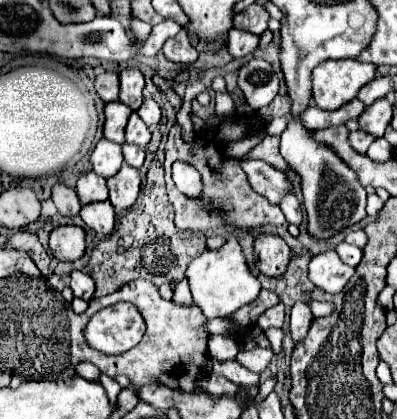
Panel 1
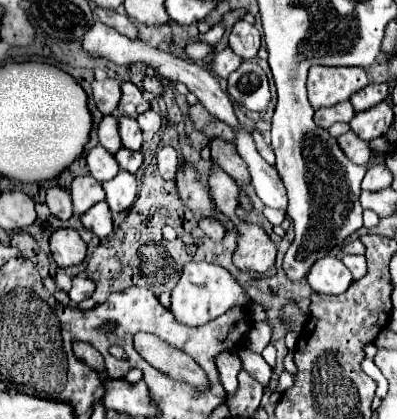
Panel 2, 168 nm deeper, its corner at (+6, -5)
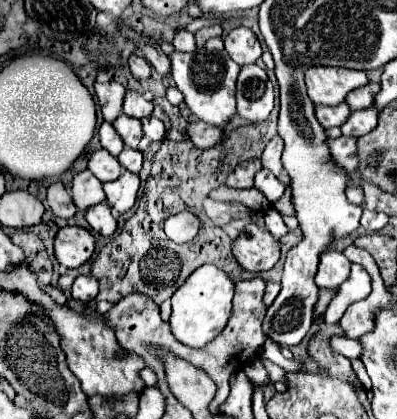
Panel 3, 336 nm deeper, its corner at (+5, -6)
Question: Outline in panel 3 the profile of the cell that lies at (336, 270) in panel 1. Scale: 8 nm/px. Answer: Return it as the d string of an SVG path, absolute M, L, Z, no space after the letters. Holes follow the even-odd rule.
M325 250L319 260L319 270L315 276L315 284L319 288L339 288L349 278L351 262L335 250Z

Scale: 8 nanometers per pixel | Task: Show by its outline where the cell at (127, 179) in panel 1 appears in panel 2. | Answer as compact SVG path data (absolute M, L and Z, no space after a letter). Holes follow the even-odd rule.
M120 171L114 179L102 183L106 191L106 203L114 215L126 211L136 199L136 179L132 173Z

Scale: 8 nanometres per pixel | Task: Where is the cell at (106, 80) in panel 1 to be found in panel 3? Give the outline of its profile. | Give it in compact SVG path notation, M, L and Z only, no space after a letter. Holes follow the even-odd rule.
M107 82L107 84L95 84L95 94L99 98L99 106L103 112L103 118L107 122L115 122L115 118L121 114L121 106L123 106L123 96L125 96L125 88L119 82Z

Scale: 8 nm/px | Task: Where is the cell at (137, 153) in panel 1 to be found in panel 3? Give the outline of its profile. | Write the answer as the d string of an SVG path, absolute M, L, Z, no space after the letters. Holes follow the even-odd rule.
M123 148L123 152L117 156L117 160L119 160L119 164L121 164L125 170L137 174L137 172L141 170L141 160L143 160L143 156L141 156L139 150Z

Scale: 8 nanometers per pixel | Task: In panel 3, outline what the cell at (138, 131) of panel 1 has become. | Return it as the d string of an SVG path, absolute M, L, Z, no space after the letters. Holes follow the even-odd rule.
M121 114L121 116L113 122L113 126L115 126L115 130L119 132L119 136L123 138L125 146L129 146L129 148L137 148L137 146L139 146L139 140L141 140L141 136L143 136L143 130L141 130L141 122L139 122L139 120Z

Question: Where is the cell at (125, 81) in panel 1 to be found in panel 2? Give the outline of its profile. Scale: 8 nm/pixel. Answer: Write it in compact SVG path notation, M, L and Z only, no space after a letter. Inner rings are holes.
M130 81L122 83L122 101L118 105L118 115L126 115L126 117L136 119L140 113L144 113L148 109L150 109L150 103L142 99L140 89Z

